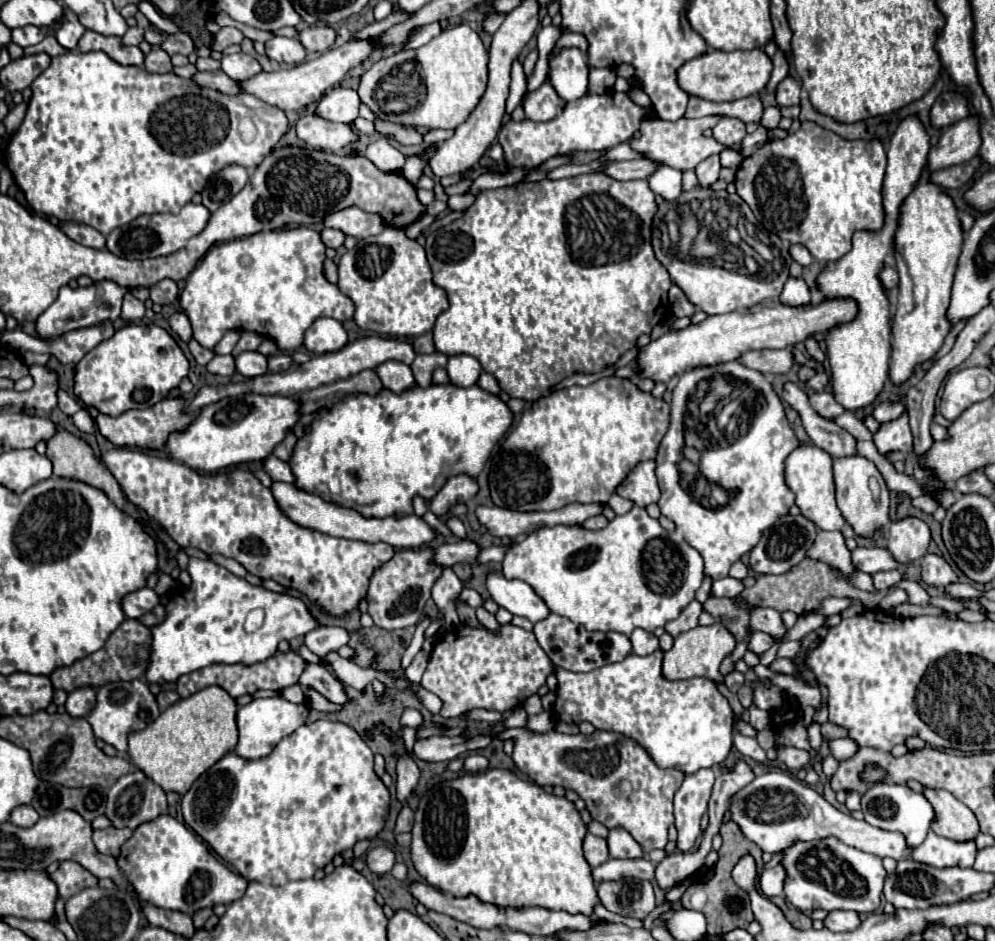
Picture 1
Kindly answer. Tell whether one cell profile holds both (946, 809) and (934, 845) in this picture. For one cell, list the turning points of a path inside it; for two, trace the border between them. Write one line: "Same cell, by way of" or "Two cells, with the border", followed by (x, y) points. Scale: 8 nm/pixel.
Two cells, with the border (931, 830), (934, 831), (934, 833), (941, 835), (942, 837), (947, 837), (949, 840), (967, 841), (975, 839)

